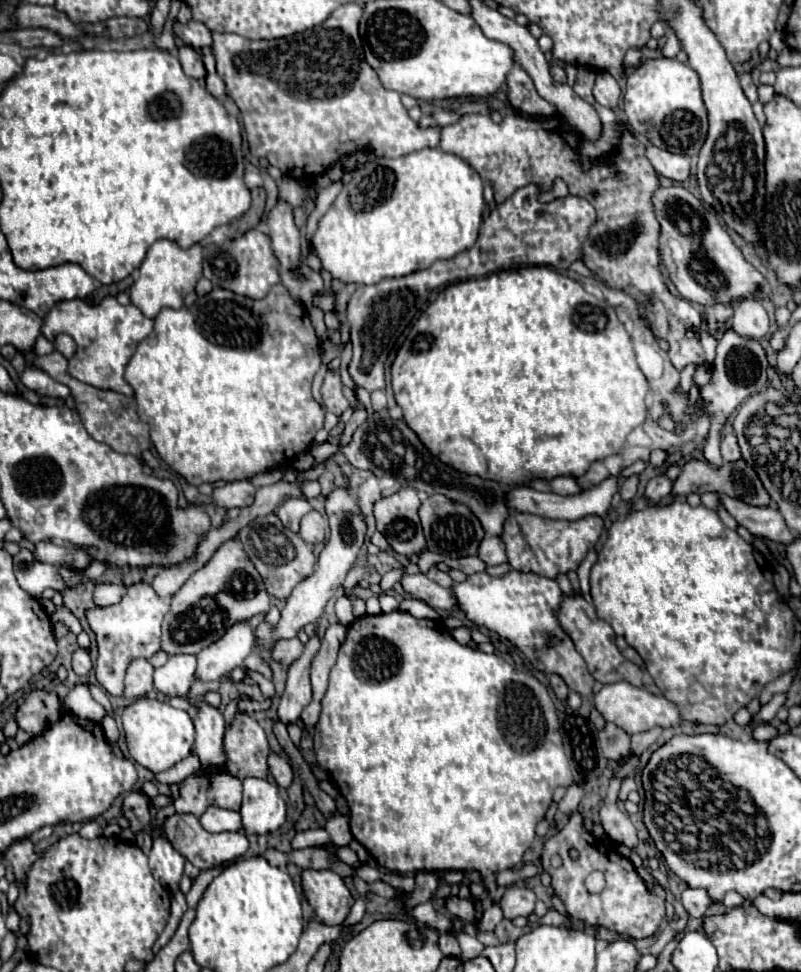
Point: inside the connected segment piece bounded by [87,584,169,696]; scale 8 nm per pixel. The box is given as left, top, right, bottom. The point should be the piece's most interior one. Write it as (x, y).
(131, 629)

